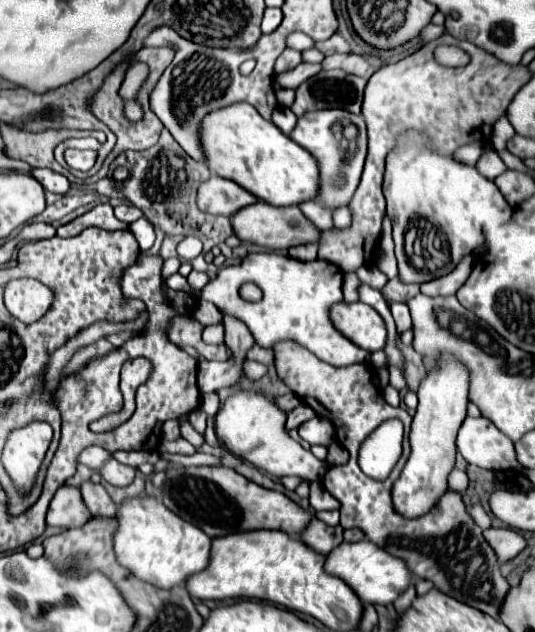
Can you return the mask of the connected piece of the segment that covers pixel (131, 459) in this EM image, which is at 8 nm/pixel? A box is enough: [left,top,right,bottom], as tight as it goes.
[111,451,157,467]

